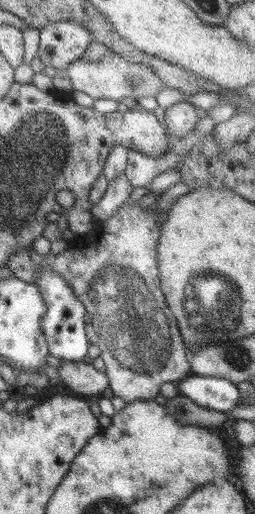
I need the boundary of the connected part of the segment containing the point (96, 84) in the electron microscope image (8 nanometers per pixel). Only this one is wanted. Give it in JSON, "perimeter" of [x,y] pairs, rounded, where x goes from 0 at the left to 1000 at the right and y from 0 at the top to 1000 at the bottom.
{"perimeter":[[[439,101],[439,107],[424,107],[388,119],[345,121],[318,113],[275,123],[235,142],[271,150],[278,169],[294,177],[322,177],[369,195],[443,193],[471,200],[486,189],[514,189],[537,195],[569,187],[612,189],[627,173],[655,169],[651,161],[635,161],[627,150],[604,142],[604,134],[588,134],[588,130],[557,123],[514,121],[447,101]]]}

